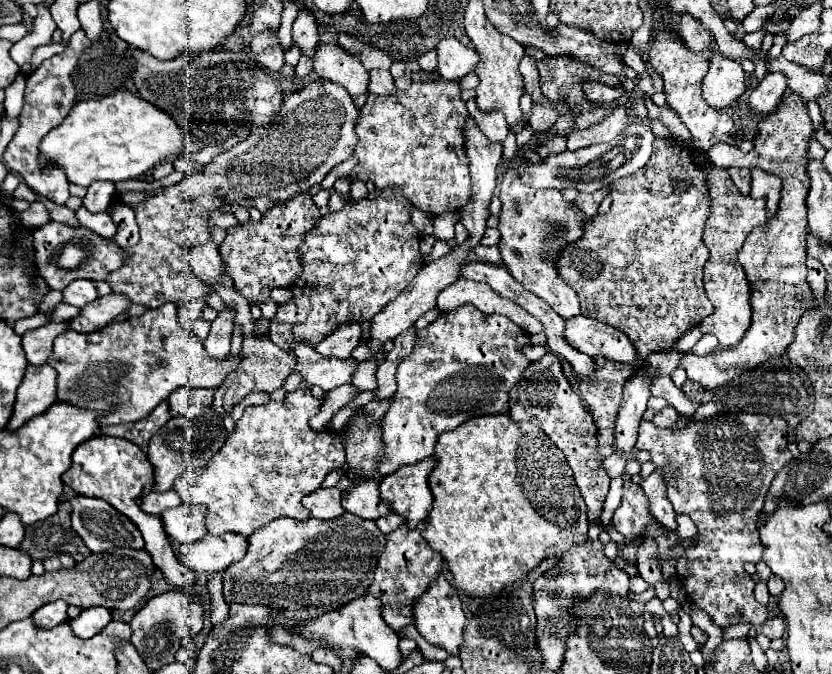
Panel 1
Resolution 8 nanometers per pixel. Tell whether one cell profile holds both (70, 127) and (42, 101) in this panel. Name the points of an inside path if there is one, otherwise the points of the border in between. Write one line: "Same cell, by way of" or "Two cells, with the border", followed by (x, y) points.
Two cells, with the border (38, 151), (38, 145), (42, 137), (61, 124), (65, 116), (69, 114), (70, 109), (73, 108), (74, 103), (77, 103), (79, 99)

